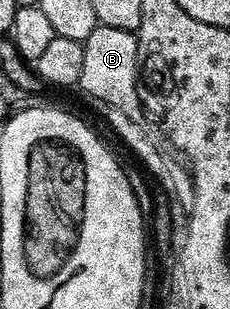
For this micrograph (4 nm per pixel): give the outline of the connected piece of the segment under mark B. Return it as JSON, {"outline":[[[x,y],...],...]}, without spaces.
{"outline":[[[99,24],[93,30],[93,34],[89,34],[89,38],[83,41],[83,49],[85,50],[85,62],[81,66],[78,87],[84,88],[93,99],[100,100],[103,106],[113,110],[121,110],[121,114],[125,114],[125,118],[129,118],[135,124],[142,125],[144,121],[143,104],[139,101],[141,85],[139,83],[140,48],[138,35],[129,30],[117,30],[113,26]]]}

